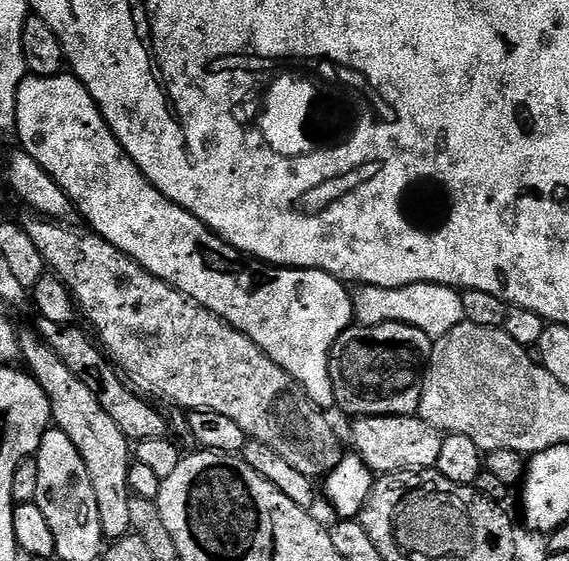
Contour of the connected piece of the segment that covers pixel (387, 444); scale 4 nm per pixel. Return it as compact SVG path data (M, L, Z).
M385 415L384 417L360 417L352 420L351 441L355 444L354 452L371 468L372 474L405 473L421 469L435 469L437 455L441 455L441 443L444 434L434 429L428 421L418 415L398 417L397 415Z

